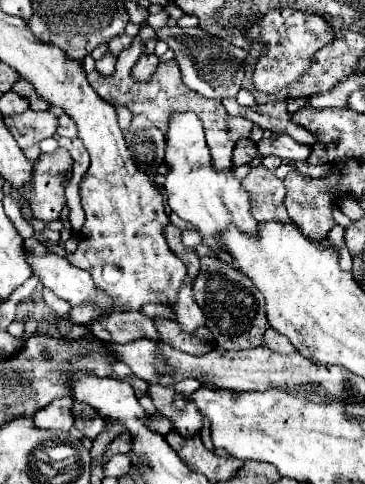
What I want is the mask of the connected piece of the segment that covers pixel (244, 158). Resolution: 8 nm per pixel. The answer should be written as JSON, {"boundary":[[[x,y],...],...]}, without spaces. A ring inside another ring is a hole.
{"boundary":[[[241,138],[237,140],[235,144],[235,150],[233,150],[233,166],[241,166],[241,164],[249,164],[251,158],[255,158],[255,154],[259,154],[255,150],[255,144],[251,138]]]}

